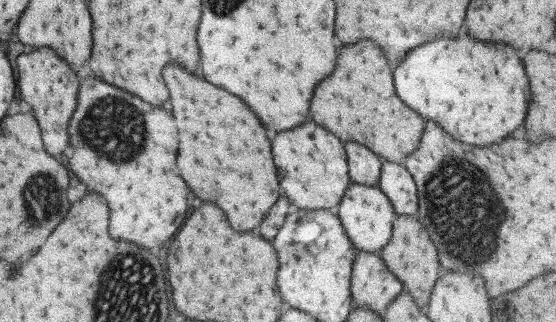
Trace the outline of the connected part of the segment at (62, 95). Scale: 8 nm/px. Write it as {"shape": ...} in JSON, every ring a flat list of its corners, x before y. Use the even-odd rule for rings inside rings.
{"shape":[[41,46,40,50,30,54,20,54,20,58,16,58,16,68,18,68,20,96,32,106,34,116,38,118,46,152,60,154,68,146,68,130,62,128,69,127,77,105,81,79,63,58,58,58,58,55,47,46]]}

